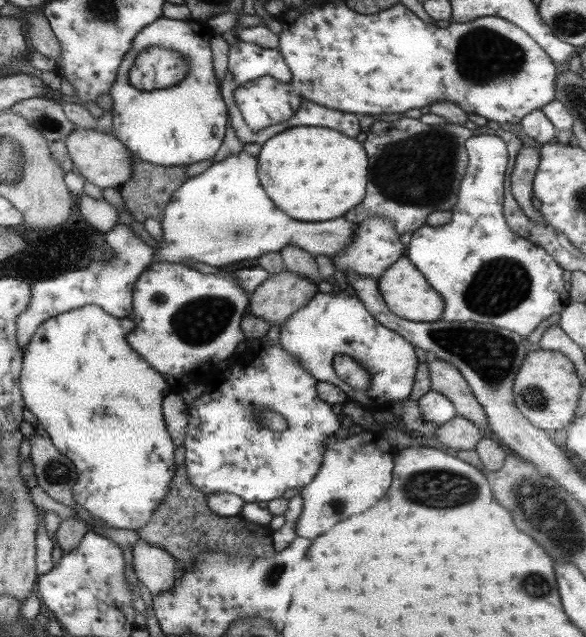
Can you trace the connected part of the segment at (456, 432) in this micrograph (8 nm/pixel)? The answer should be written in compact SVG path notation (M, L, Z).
M456 416L444 425L438 426L434 438L443 445L457 451L474 449L478 439L482 437L480 431L471 421Z

